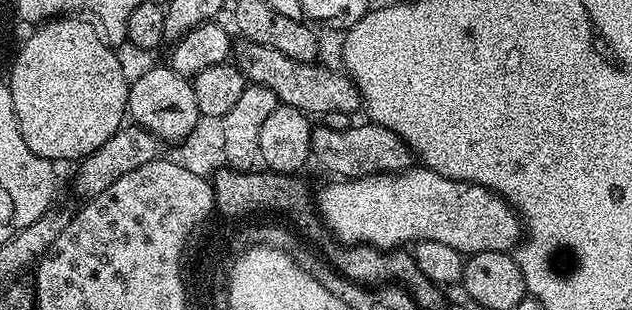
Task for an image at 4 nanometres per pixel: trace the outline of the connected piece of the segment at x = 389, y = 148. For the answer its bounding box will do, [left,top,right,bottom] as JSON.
[311,121,413,180]

